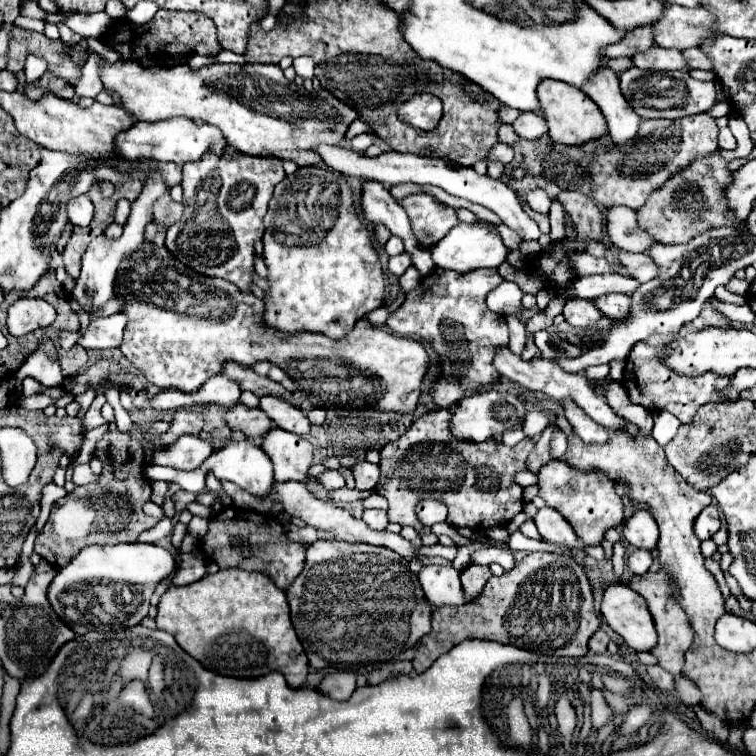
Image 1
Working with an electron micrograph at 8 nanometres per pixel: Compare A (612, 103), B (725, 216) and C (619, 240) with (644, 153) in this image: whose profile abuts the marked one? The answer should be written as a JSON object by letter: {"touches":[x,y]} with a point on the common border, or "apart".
{"A":{"touches":[632,139]},"B":{"touches":[673,174]},"C":{"touches":[622,205]}}

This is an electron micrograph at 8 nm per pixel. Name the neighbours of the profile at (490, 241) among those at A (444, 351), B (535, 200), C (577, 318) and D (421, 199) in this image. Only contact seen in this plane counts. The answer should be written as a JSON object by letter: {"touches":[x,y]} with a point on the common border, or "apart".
{"A":{"touches":[465,272]},"B":"apart","C":"apart","D":{"touches":[444,235]}}

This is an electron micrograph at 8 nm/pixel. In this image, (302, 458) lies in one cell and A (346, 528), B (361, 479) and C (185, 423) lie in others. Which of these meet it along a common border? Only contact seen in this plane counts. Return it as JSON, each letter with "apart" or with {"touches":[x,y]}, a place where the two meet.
{"A":{"touches":[292,480]},"B":"apart","C":"apart"}

